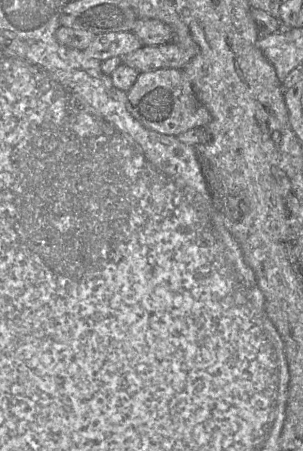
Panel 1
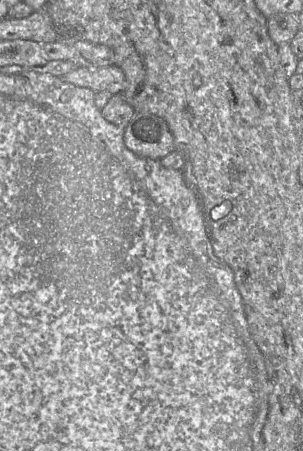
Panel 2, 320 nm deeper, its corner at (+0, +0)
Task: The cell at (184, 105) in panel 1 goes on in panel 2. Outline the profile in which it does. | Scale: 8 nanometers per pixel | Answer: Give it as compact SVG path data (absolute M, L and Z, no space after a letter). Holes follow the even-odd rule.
M134 112L124 129L124 142L133 153L153 160L176 150L174 135L166 121L146 112Z

